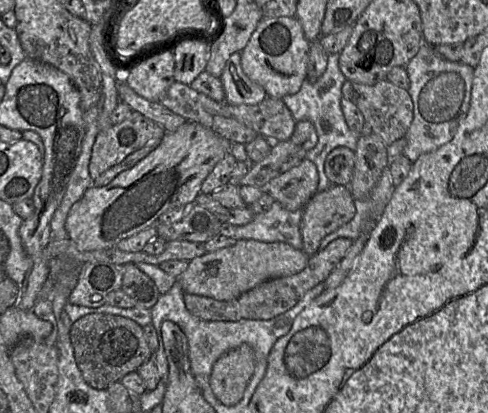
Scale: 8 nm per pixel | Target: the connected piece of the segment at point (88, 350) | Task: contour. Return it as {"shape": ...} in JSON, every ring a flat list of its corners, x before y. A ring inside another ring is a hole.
{"shape":[[86,314,72,322,69,335,77,366,84,380,95,389,106,389,125,374,136,371,144,361,151,358,151,349,143,327,121,315]]}

